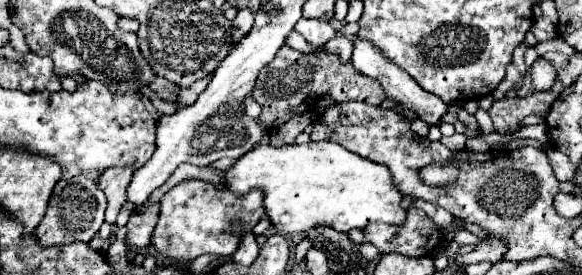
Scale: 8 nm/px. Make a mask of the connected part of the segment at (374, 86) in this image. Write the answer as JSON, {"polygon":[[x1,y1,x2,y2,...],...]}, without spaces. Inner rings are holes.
{"polygon":[[282,45,280,51,276,53,276,59,262,69,256,81,252,97,262,107,258,121,266,129,276,129,284,125,288,119,292,119,294,115,306,113,322,95,338,97,338,103,360,101,360,103,376,105,376,107,386,99,386,93,376,79,358,73,350,63,342,64,336,54,335,63,329,63,329,65,300,65,298,63,300,55,302,55,300,51,288,45]]}

